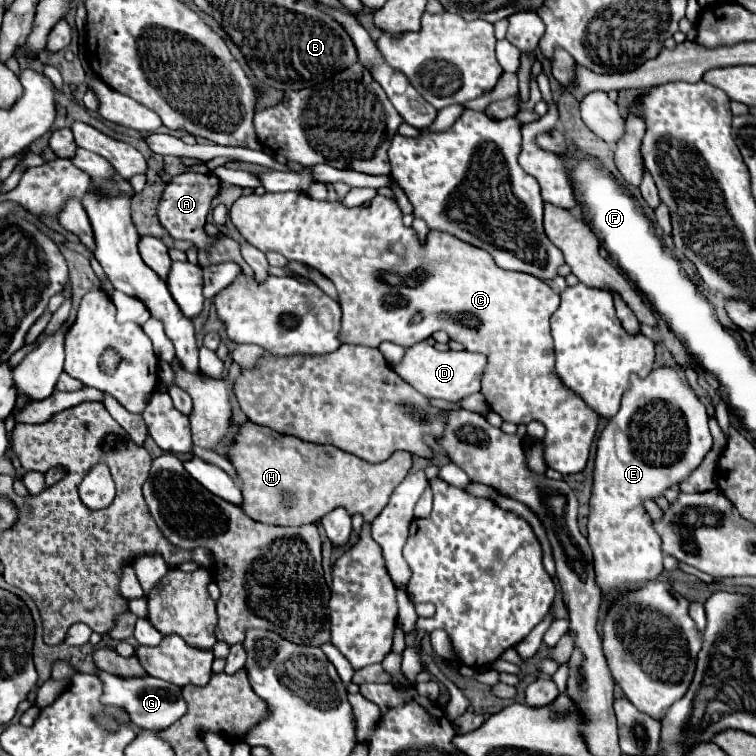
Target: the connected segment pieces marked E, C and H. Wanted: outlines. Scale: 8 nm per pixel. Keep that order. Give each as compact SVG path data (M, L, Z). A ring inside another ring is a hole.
M662 366L652 370L646 378L632 374L628 390L622 396L622 408L614 418L608 420L596 446L588 542L594 552L596 580L602 590L628 590L632 586L642 586L650 580L656 580L662 574L664 552L660 548L660 536L654 532L652 520L646 514L642 500L664 494L664 490L686 478L704 460L710 448L712 436L708 430L706 408L676 370Z
M266 192L264 196L258 196L258 194L250 194L250 196L242 196L234 202L232 210L230 210L230 220L232 224L236 226L236 230L252 244L256 246L258 250L262 252L280 252L282 256L286 256L288 260L296 260L296 262L304 262L316 270L320 270L338 290L338 304L342 308L342 330L340 330L340 342L344 344L364 344L364 346L380 346L382 342L394 342L394 344L400 344L404 348L416 344L416 342L422 342L426 338L430 338L434 332L438 330L446 330L450 334L452 340L458 340L464 344L466 350L470 352L480 352L488 358L488 364L484 368L484 374L482 374L482 394L490 406L490 410L494 410L496 414L502 416L502 420L506 422L514 422L514 424L528 424L532 420L538 420L546 426L546 436L544 436L544 446L546 446L546 466L548 468L554 468L558 472L562 472L562 476L566 474L576 474L576 472L582 472L586 468L586 462L588 462L588 456L590 456L590 448L592 448L592 440L594 440L594 434L596 434L596 412L590 410L584 400L574 394L572 390L568 390L562 380L554 374L554 350L552 350L552 334L550 334L550 316L552 312L558 308L558 302L560 302L560 296L548 286L544 284L540 278L536 276L530 276L530 274L524 274L524 272L510 272L510 270L504 270L504 268L498 268L492 260L490 254L486 254L484 250L480 248L474 248L462 240L458 240L456 236L448 234L448 232L442 232L442 230L430 230L426 240L420 242L418 234L414 228L406 228L402 224L402 212L398 208L398 204L390 198L384 198L384 196L376 196L372 198L372 202L368 206L356 206L356 208L346 208L342 202L320 202L320 200L312 200L308 198L308 194L304 192Z
M254 422L242 424L226 456L242 482L244 500L240 508L244 514L256 522L278 526L312 524L336 508L348 510L350 516L360 514L370 524L412 468L412 454L408 452L398 452L382 464L370 464L336 446L302 442L300 438L278 434Z

